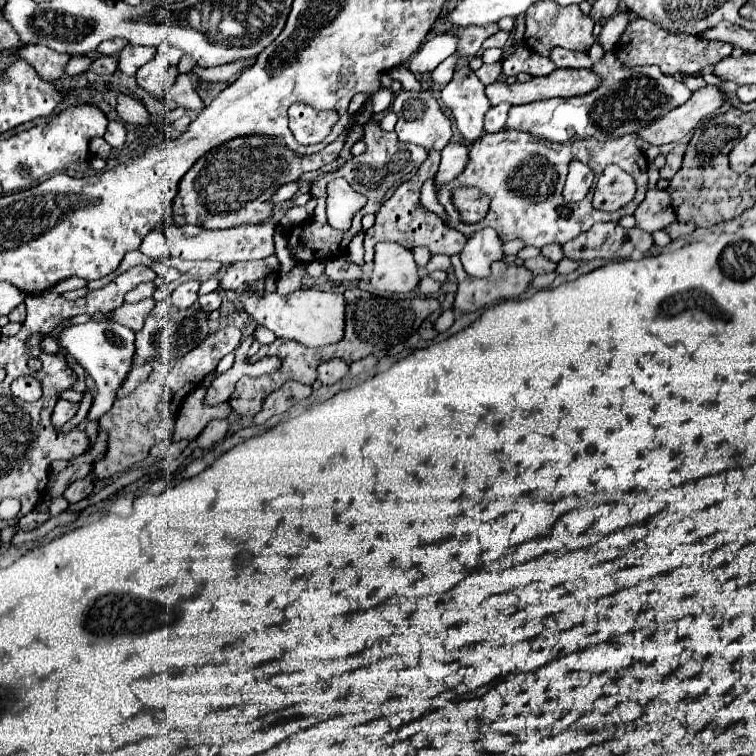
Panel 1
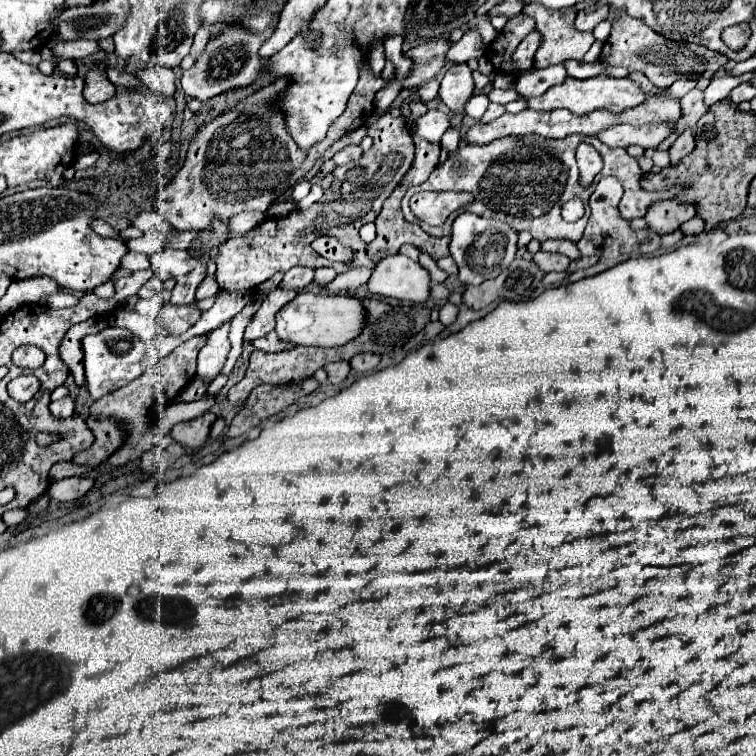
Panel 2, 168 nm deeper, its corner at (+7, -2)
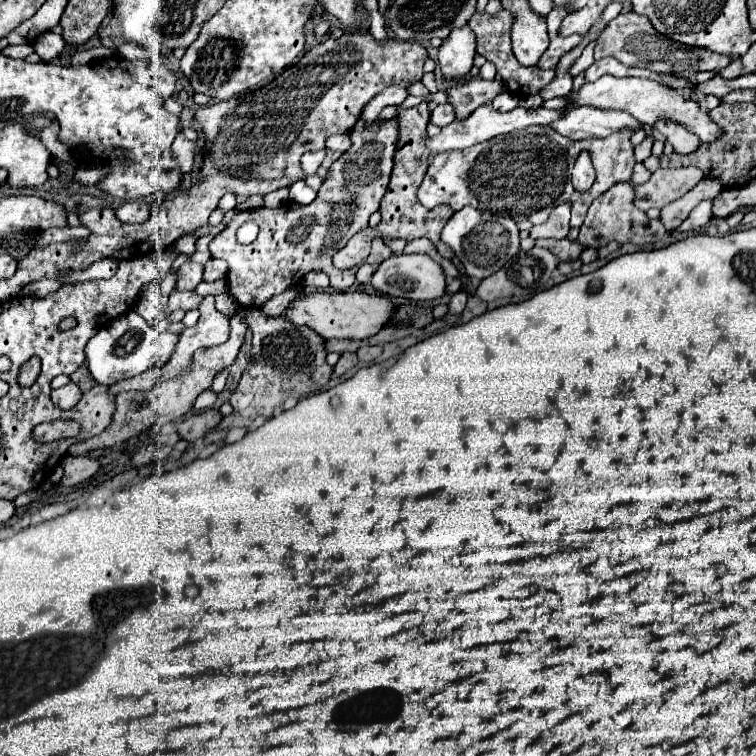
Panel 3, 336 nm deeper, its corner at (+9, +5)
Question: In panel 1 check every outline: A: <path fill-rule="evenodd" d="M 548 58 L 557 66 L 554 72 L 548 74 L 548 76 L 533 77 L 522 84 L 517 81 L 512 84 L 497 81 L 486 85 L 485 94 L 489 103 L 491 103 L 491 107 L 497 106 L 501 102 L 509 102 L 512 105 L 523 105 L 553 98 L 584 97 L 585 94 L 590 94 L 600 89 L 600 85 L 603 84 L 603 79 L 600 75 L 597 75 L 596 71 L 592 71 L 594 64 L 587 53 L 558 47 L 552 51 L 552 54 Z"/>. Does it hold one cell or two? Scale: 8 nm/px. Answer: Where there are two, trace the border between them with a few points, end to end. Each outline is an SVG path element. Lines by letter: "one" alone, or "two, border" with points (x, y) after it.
A: two, border (557, 68), (585, 67), (591, 69)

